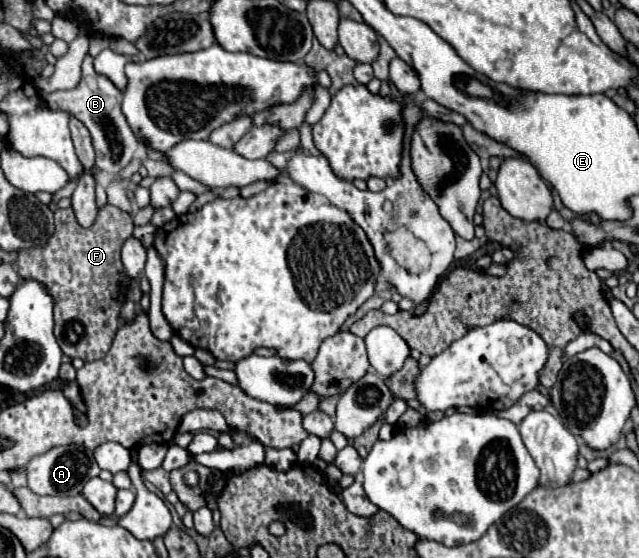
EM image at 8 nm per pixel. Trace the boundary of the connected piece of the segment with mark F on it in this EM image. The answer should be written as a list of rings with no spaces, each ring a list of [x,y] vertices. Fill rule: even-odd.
[[[107,204],[91,228],[81,228],[75,220],[73,208],[55,210],[55,234],[43,248],[21,250],[17,256],[17,274],[21,280],[41,280],[45,292],[53,296],[55,308],[55,336],[67,356],[73,358],[73,344],[67,338],[67,324],[81,322],[85,332],[75,344],[75,356],[85,362],[101,360],[107,354],[117,328],[121,326],[121,308],[127,300],[141,300],[143,292],[137,278],[127,278],[121,264],[121,246],[129,236],[115,224],[133,224],[133,218]],[[125,298],[125,300],[117,300]]]

